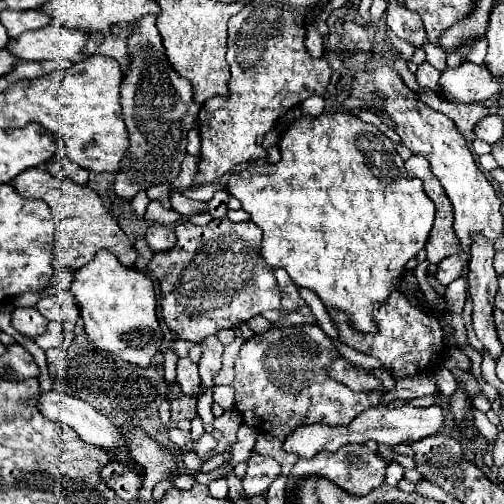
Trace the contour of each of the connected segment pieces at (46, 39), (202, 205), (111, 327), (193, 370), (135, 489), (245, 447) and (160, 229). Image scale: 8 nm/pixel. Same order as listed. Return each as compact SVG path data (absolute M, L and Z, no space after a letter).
M45 26L39 30L25 32L17 40L9 40L9 48L19 60L79 62L87 58L83 48L85 42L89 42L89 34L85 34L83 30Z
M175 190L171 194L171 206L173 206L175 212L179 212L183 216L191 216L191 214L199 214L199 212L205 212L207 210L207 202L191 200L183 192L179 192L179 190Z
M99 250L89 264L77 270L71 292L81 308L85 332L97 348L133 366L147 368L151 364L151 358L161 350L163 332L157 320L155 286L145 272L123 266L109 250Z
M179 358L179 362L177 362L177 382L179 382L179 386L185 394L197 394L197 396L203 394L197 364L193 364L189 358Z
M109 462L107 466L103 466L101 478L123 500L137 500L137 494L143 488L141 474L133 474L133 470L129 470L129 466L121 466L121 462Z
M241 424L239 432L237 432L237 444L233 446L229 464L235 466L239 462L245 462L249 456L251 456L251 428L245 426L245 424Z
M149 224L145 238L153 248L153 252L169 250L175 246L175 240L177 240L173 234L173 226L165 226L165 224Z

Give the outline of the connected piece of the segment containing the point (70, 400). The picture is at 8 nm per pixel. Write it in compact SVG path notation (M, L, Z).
M49 390L49 392L41 392L37 402L35 402L35 408L45 416L45 418L51 418L51 420L57 420L57 422L63 422L67 426L71 426L85 442L89 444L95 444L95 446L101 446L101 448L111 448L111 450L117 450L117 458L115 460L121 460L121 462L129 462L129 454L127 454L127 448L125 448L125 440L123 440L123 434L121 430L103 414L99 414L93 406L89 406L87 402L79 400L77 396L69 396L65 392L55 392L55 390Z

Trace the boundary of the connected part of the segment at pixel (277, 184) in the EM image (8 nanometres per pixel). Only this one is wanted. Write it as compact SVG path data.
M335 112L335 114L319 114L319 116L311 116L311 114L303 114L301 118L293 120L287 130L281 134L279 138L279 152L281 152L281 160L277 164L267 164L267 162L255 162L251 166L247 166L245 170L239 172L229 172L227 178L227 190L231 196L239 198L243 204L243 210L249 212L251 222L255 222L261 230L263 230L263 258L265 262L275 268L281 266L289 272L293 284L301 286L301 288L309 288L313 290L325 304L325 308L341 308L345 312L351 312L351 326L355 330L361 332L375 332L375 320L373 320L373 306L375 302L385 302L387 296L391 294L391 290L397 286L399 276L405 272L405 264L409 258L417 256L417 252L425 246L431 226L433 226L433 218L435 218L435 206L429 200L429 196L423 192L423 186L417 178L409 178L405 174L403 168L403 158L397 154L393 142L373 124L363 122L361 118L353 116L351 112Z

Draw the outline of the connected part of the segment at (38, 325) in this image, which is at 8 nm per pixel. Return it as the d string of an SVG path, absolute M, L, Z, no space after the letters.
M15 308L13 310L13 318L11 318L13 326L25 334L25 336L39 336L39 334L45 334L49 328L49 320L41 314L37 314L35 308Z

